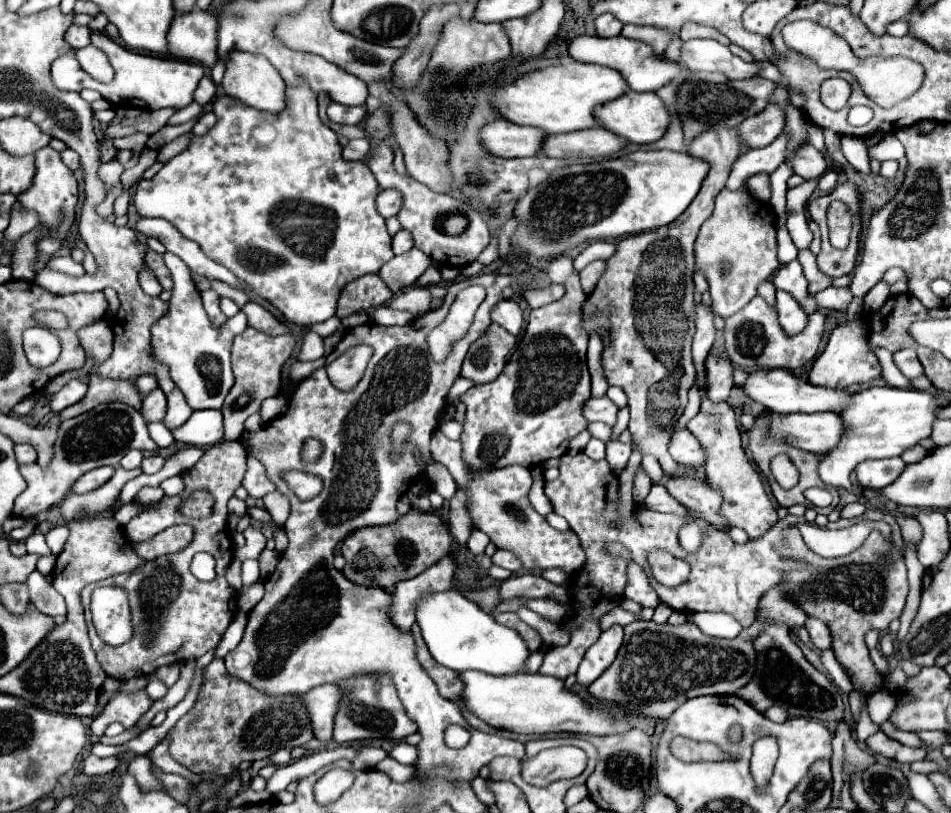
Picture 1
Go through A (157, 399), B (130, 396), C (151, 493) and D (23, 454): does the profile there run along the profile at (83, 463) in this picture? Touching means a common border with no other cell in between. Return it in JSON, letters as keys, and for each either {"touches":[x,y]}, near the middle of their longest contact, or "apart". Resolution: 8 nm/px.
{"A":{"touches":[142,417]},"B":{"touches":[102,404]},"C":"apart","D":{"touches":[27,463]}}

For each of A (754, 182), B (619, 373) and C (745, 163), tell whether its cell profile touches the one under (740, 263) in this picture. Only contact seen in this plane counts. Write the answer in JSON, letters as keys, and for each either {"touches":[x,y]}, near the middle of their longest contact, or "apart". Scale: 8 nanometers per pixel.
{"A":{"touches":[754,195]},"B":{"touches":[702,224]},"C":{"touches":[735,190]}}

